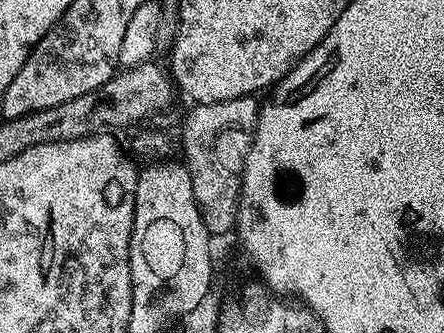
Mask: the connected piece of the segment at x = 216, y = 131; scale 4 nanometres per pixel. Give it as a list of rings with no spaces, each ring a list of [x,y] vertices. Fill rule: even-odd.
[[[249,96],[222,100],[214,104],[201,102],[191,107],[193,110],[184,122],[184,135],[180,138],[181,144],[184,145],[182,163],[190,172],[194,200],[198,204],[209,235],[233,233],[236,209],[240,203],[240,175],[220,159],[220,154],[216,151],[216,137],[231,126],[241,126],[245,132],[251,131],[256,125],[256,117],[260,114],[261,103],[256,101],[255,97]]]

